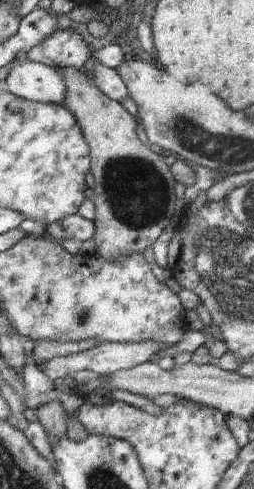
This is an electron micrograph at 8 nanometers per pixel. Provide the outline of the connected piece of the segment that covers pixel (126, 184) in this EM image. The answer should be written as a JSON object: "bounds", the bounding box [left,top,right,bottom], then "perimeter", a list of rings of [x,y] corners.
{"bounds":[59,69,175,261],"perimeter":[[[59,69],[65,82],[65,97],[63,106],[67,108],[77,120],[81,133],[90,149],[90,172],[95,179],[93,187],[93,203],[96,214],[93,225],[95,235],[94,254],[105,261],[119,261],[125,259],[131,253],[143,254],[147,248],[152,247],[157,237],[163,233],[163,229],[170,225],[173,213],[175,213],[175,178],[171,174],[170,167],[161,154],[156,154],[154,149],[142,138],[139,122],[120,103],[101,93],[93,81],[88,77],[84,69]]]}

